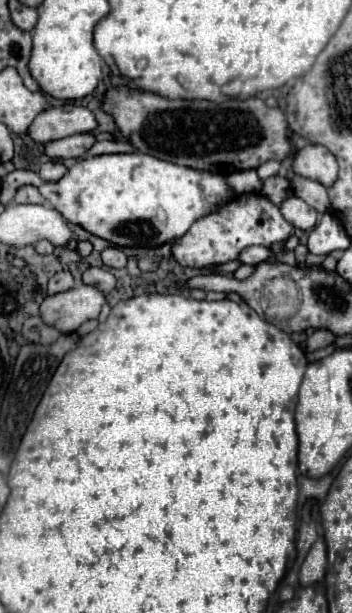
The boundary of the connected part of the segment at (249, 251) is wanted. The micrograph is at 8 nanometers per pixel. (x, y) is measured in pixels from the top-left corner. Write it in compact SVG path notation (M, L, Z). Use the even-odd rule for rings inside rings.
M250 246L240 254L240 260L244 264L260 264L270 258L272 258L272 248L266 248L266 246Z

